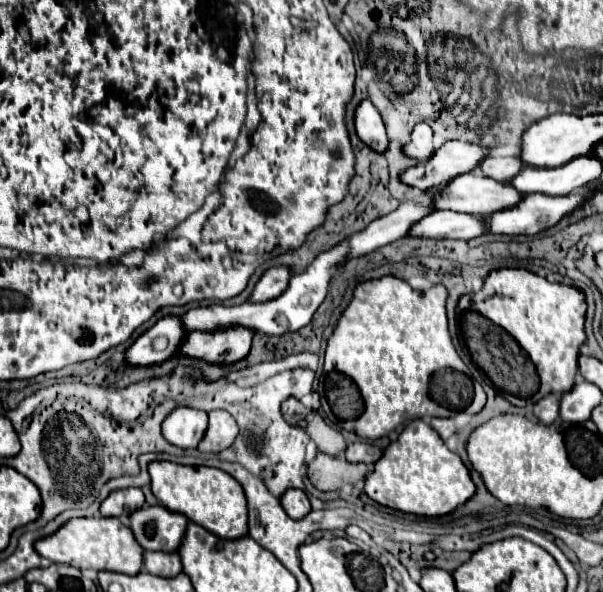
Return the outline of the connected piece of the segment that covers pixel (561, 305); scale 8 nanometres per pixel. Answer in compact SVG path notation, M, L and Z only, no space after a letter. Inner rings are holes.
M501 268L489 272L483 288L469 298L481 316L507 330L529 354L539 374L539 394L535 394L535 402L551 392L563 394L571 390L573 374L577 372L579 346L585 342L583 324L587 304L581 290L547 282L529 270Z

